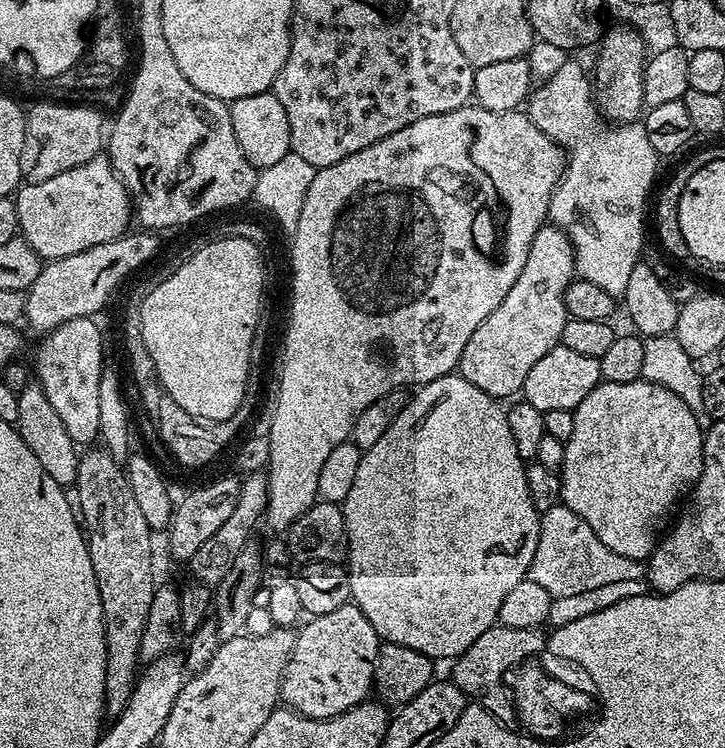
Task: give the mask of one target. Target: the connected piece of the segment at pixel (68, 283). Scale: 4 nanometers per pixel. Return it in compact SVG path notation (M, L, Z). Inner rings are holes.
M132 230L110 242L90 246L90 250L78 250L78 254L66 254L66 258L47 261L38 278L34 278L32 285L26 289L26 324L44 334L74 318L95 317L96 312L107 306L112 291L159 250L160 240L156 236L159 235L152 230Z

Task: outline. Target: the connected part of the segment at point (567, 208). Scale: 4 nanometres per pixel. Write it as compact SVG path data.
M575 62L566 63L562 70L554 74L554 78L545 80L535 87L534 119L538 130L542 130L551 140L567 148L564 178L552 195L548 207L548 220L567 234L568 241L572 244L572 252L576 255L579 279L594 282L594 286L602 286L606 294L620 298L626 290L630 270L642 260L640 251L644 248L644 211L647 208L649 211L650 197L653 195L652 183L656 180L656 167L662 164L662 160L656 155L654 146L650 146L650 138L646 138L643 123L624 122L619 126L595 124L592 119L598 116L598 112L594 107L593 92L589 73L588 76L584 73L583 66Z

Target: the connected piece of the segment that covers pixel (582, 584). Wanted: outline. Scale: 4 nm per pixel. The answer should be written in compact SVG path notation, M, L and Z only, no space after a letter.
M561 502L540 513L538 550L534 550L534 562L528 576L553 597L565 598L609 585L610 582L643 580L646 568L639 560L614 554L614 550L601 542L598 534L594 534L594 530L590 530L590 526L586 526L578 514L574 514L574 510Z

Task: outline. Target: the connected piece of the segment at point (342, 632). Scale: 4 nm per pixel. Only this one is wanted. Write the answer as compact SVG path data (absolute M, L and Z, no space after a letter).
M351 602L338 606L338 610L333 610L331 614L311 617L307 622L308 625L305 623L296 632L294 654L290 654L290 662L280 683L280 698L287 707L293 708L306 718L334 718L369 699L373 691L374 666L382 641L374 626L370 626L370 618L366 618L359 606Z

